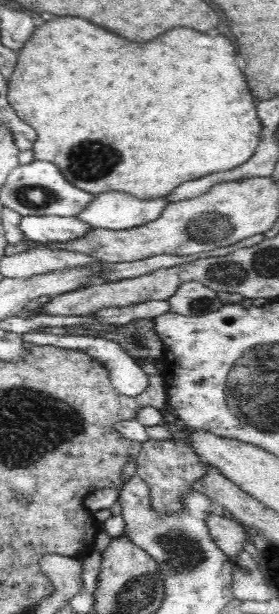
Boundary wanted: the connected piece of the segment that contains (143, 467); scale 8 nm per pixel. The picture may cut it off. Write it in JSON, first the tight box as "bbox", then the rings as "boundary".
{"bbox":[135,411,206,514],"boundary":[[[169,411],[164,412],[163,426],[171,430],[174,438],[170,440],[146,440],[141,451],[135,458],[137,476],[146,482],[149,488],[152,510],[162,514],[178,514],[185,510],[185,495],[192,486],[206,476],[206,466],[201,458],[193,451],[191,444],[183,440],[181,428],[175,427],[175,417]]]}

